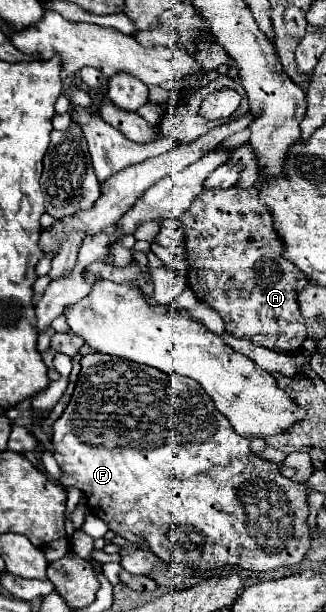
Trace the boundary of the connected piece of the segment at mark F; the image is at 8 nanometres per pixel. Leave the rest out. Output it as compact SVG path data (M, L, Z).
M88 354L80 360L82 370L74 388L74 394L70 398L70 404L62 412L62 416L52 424L52 446L54 446L54 458L62 470L62 486L74 486L84 492L88 508L108 524L112 532L118 534L132 534L150 546L154 554L158 554L166 562L182 562L182 564L192 564L200 572L220 568L220 566L238 566L254 572L266 572L266 570L276 570L276 568L286 568L286 566L296 566L304 560L308 548L310 548L310 530L306 526L306 518L310 514L308 508L308 486L294 482L292 478L284 478L280 472L280 464L272 460L264 460L256 456L250 450L250 440L234 434L230 428L230 422L216 410L214 402L210 396L204 392L204 388L186 376L180 374L168 374L152 366L144 366L132 360L124 360L118 356L106 356L106 354Z

